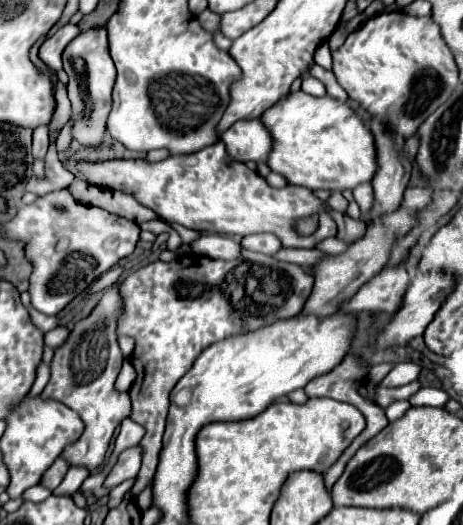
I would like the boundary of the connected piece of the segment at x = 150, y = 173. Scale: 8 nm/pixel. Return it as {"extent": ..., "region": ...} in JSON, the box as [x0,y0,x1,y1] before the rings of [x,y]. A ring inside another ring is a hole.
{"extent":[76,141,334,249],"region":[[[222,141],[204,147],[198,153],[190,155],[170,155],[162,161],[150,163],[148,159],[108,159],[108,161],[76,161],[76,171],[80,177],[84,177],[90,185],[112,189],[112,191],[122,191],[132,195],[140,205],[156,211],[162,219],[166,221],[176,221],[188,229],[202,231],[202,233],[220,233],[220,235],[250,235],[250,233],[272,233],[276,235],[284,247],[296,247],[296,249],[312,249],[316,243],[320,243],[326,237],[334,237],[334,219],[326,211],[326,203],[320,201],[312,191],[306,191],[302,187],[282,187],[274,189],[270,187],[260,175],[250,171],[244,163],[234,163],[226,155],[226,147]],[[308,207],[308,213],[318,213],[320,217],[320,229],[308,237],[300,237],[294,229],[292,223],[294,219],[304,217],[306,213],[302,211]]]}

